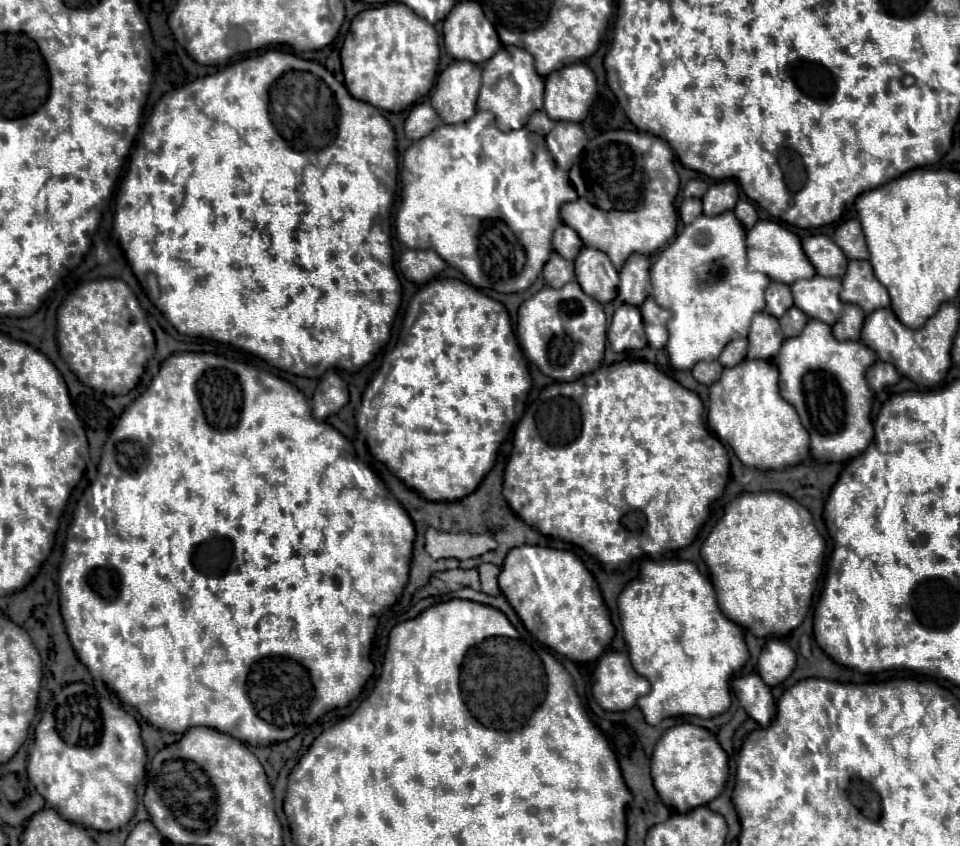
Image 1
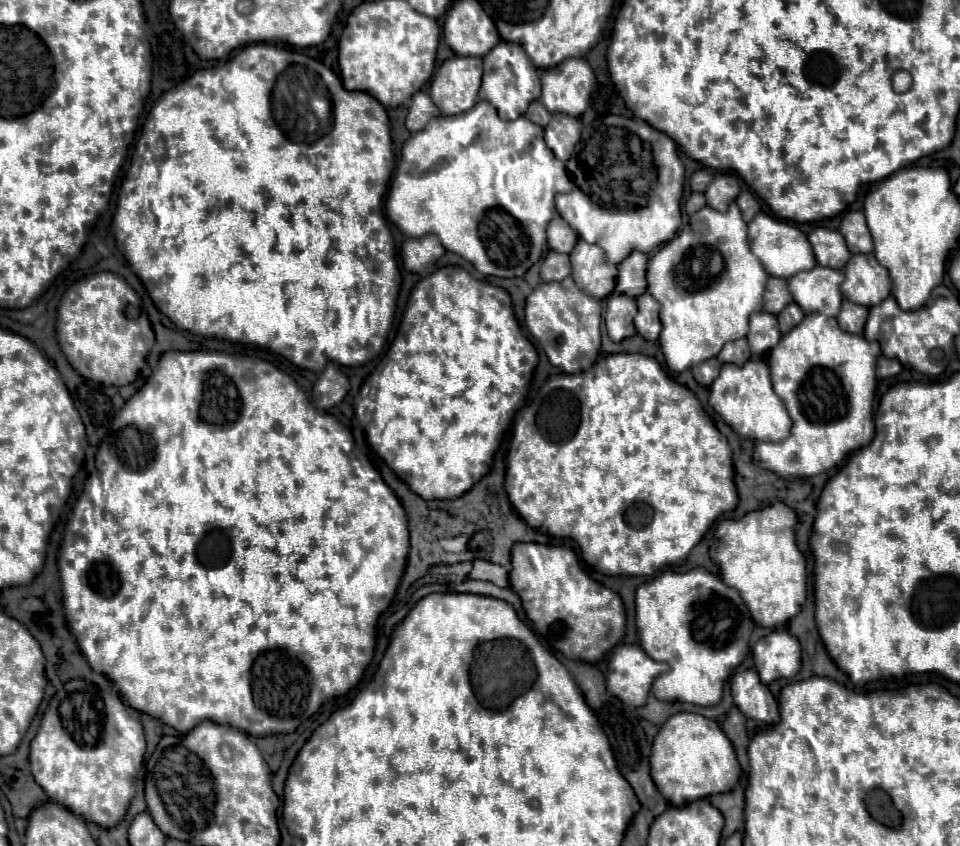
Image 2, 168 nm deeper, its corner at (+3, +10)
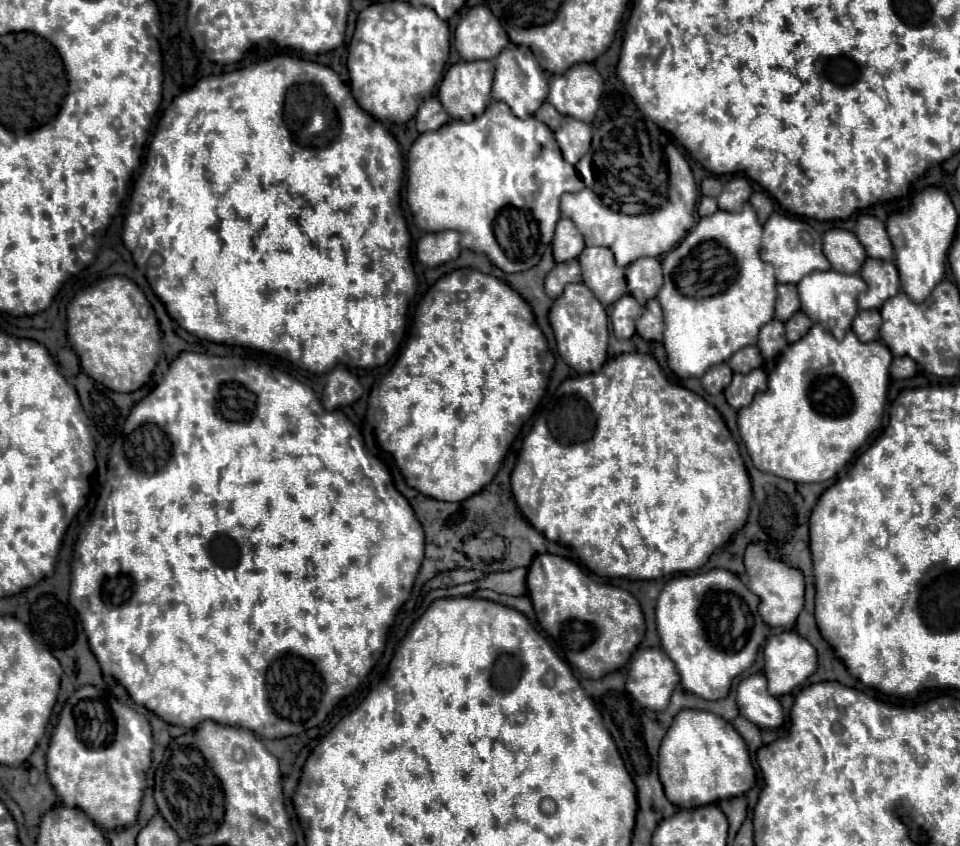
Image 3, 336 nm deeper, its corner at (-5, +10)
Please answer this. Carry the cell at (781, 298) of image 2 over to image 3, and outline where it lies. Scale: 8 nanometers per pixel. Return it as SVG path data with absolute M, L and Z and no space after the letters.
M777 285L777 305L775 305L775 319L787 321L793 313L799 311L799 295L795 285Z

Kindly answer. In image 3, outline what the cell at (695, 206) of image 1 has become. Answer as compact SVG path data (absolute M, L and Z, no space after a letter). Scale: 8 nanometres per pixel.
M701 197L701 201L699 201L699 209L697 209L697 213L701 215L701 217L707 217L707 215L711 215L711 213L715 213L719 207L717 207L717 201L713 199L713 197Z

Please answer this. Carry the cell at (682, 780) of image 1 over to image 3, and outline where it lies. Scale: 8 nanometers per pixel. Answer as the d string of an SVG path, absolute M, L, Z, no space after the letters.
M683 709L675 715L661 741L659 779L673 805L695 809L747 793L755 785L755 767L747 743L729 721L709 711Z

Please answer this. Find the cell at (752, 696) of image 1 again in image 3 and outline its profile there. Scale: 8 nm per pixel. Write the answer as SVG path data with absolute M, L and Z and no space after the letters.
M755 673L755 675L749 675L747 679L743 679L737 687L737 707L739 707L739 713L755 723L757 727L761 729L779 729L783 725L783 709L781 709L781 703L777 697L771 697L769 691L767 691L767 679L763 677L763 673Z

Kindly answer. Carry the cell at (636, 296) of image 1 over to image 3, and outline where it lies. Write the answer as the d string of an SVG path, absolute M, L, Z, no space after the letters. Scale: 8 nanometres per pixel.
M645 257L627 265L625 277L629 293L639 301L639 305L645 305L649 299L653 299L663 285L661 263L655 257Z

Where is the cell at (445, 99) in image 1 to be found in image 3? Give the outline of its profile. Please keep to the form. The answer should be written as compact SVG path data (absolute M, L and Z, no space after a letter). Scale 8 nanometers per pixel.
M459 61L439 87L439 101L453 119L471 121L491 103L493 61Z

